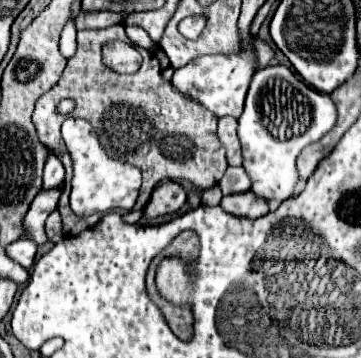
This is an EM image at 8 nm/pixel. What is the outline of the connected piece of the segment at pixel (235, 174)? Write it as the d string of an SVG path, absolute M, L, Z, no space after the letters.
M228 167L218 185L220 185L224 195L242 193L242 191L250 189L250 177L242 167Z

